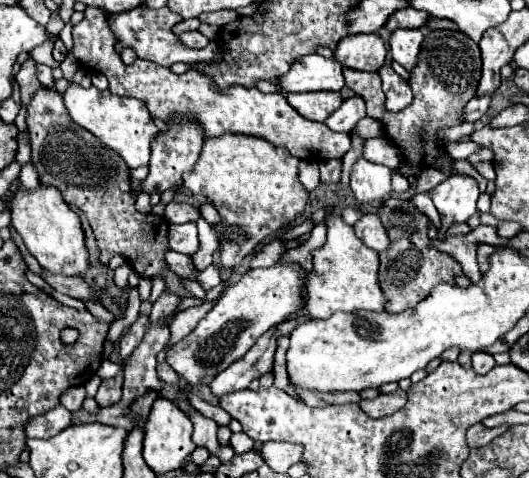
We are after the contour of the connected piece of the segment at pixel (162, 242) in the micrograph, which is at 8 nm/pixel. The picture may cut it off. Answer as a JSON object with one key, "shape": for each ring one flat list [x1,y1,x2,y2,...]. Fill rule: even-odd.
{"shape":[[40,88,38,96,34,96,28,106,26,126,32,144,32,164,38,170,40,182,56,186,68,204,80,208,86,214,100,250,100,264,108,266,112,256,124,256,138,276,160,276,166,282,166,292,180,298,192,296,186,290,182,278,174,274,164,260,164,252,168,250,170,222,162,216,140,214,136,210,130,168,126,166,124,158,106,148,94,134,80,128,68,116,62,96,56,90]]}

